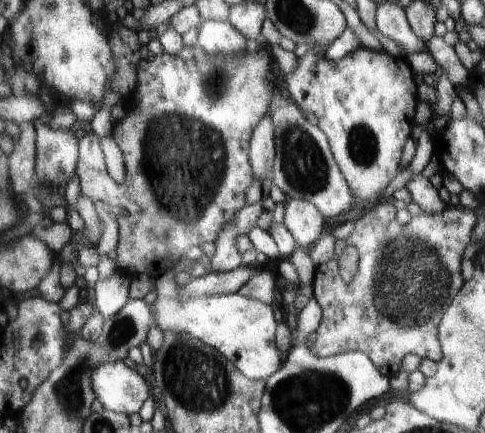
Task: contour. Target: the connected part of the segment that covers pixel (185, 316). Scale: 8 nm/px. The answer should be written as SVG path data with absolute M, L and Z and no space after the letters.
M172 269L155 279L157 297L152 303L155 325L162 331L187 333L225 355L247 377L266 380L280 369L275 316L271 305L241 293L205 295L180 299L181 287L175 283Z

